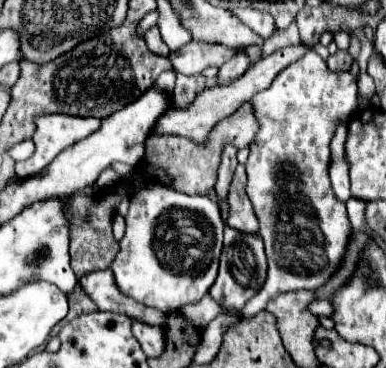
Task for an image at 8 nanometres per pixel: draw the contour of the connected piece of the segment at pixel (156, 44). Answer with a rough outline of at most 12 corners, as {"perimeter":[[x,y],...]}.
{"perimeter":[[158,26],[146,32],[144,40],[150,52],[170,54],[160,38]]}

